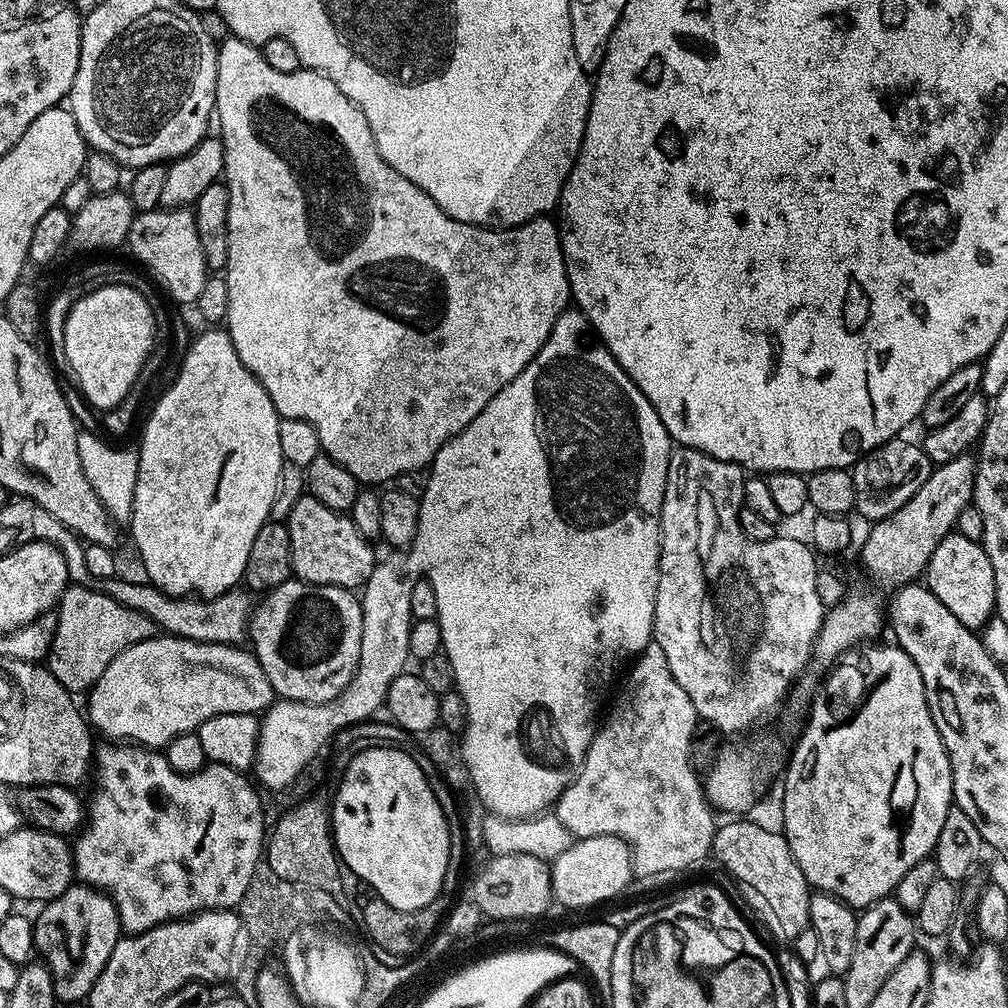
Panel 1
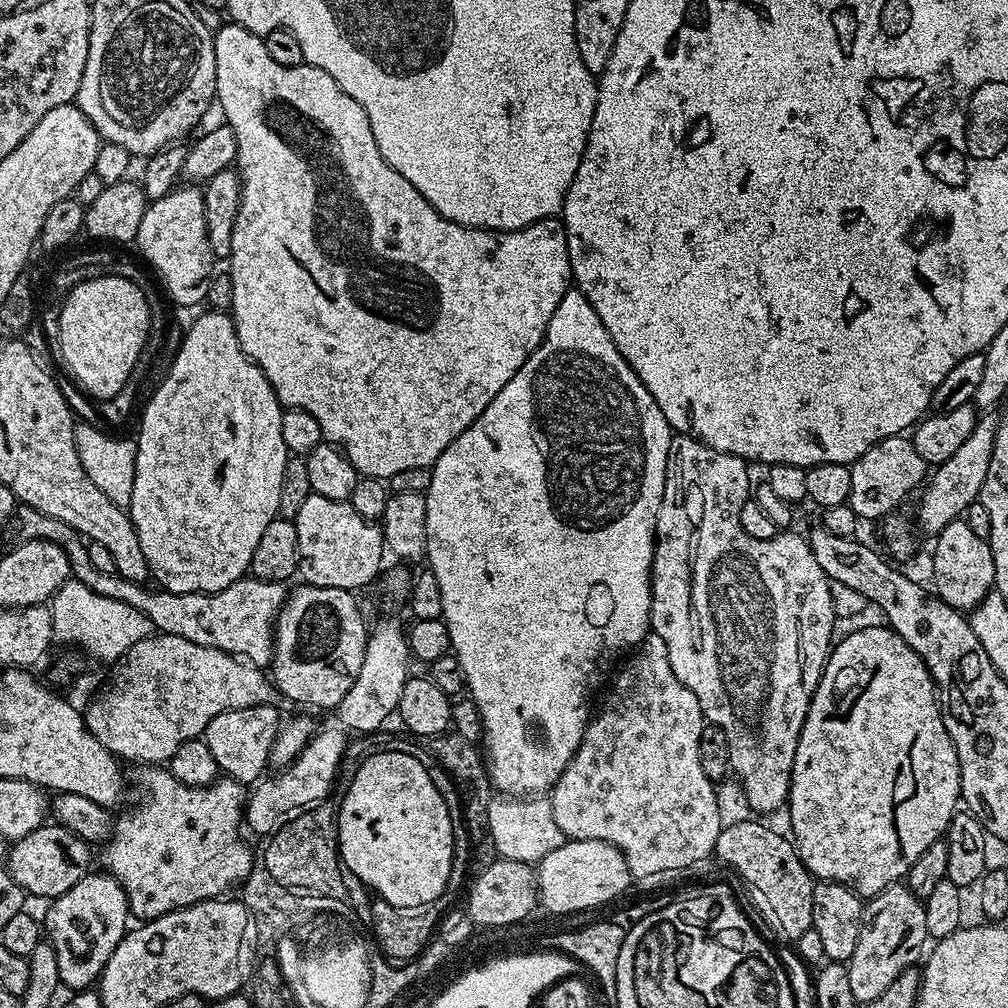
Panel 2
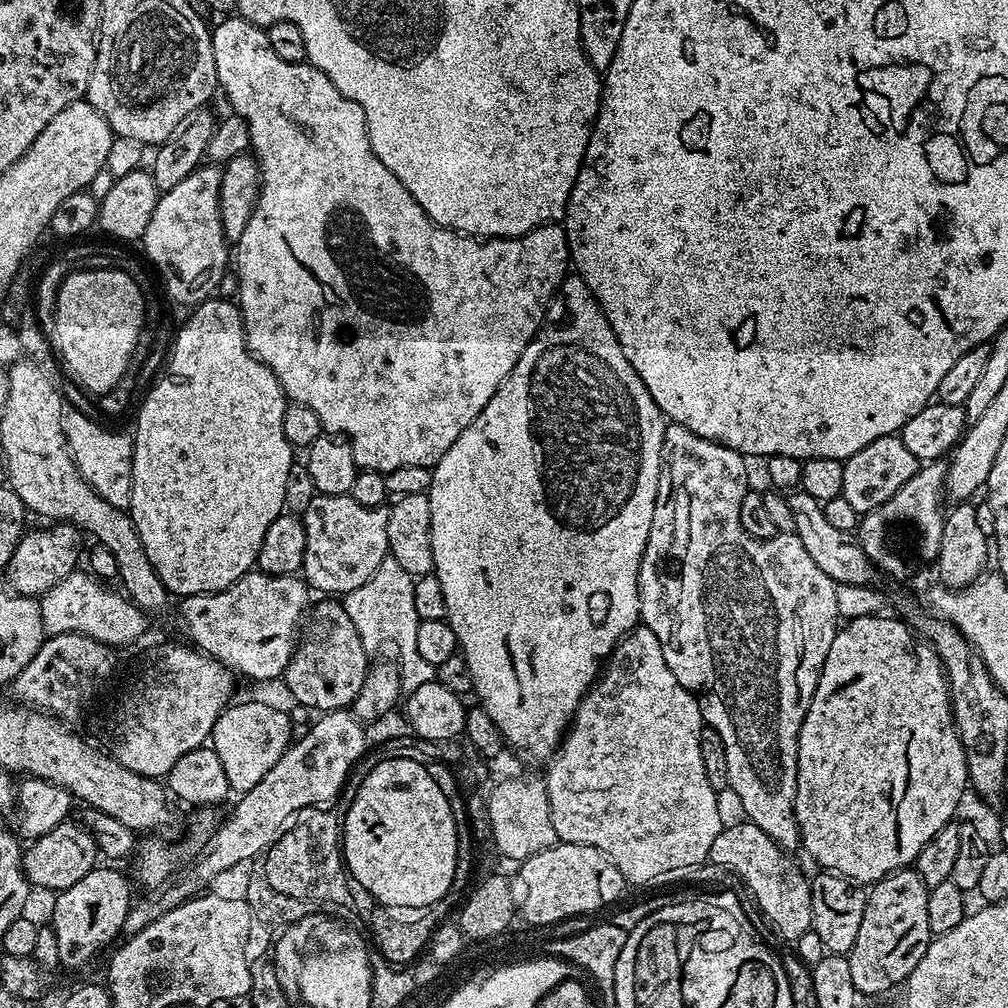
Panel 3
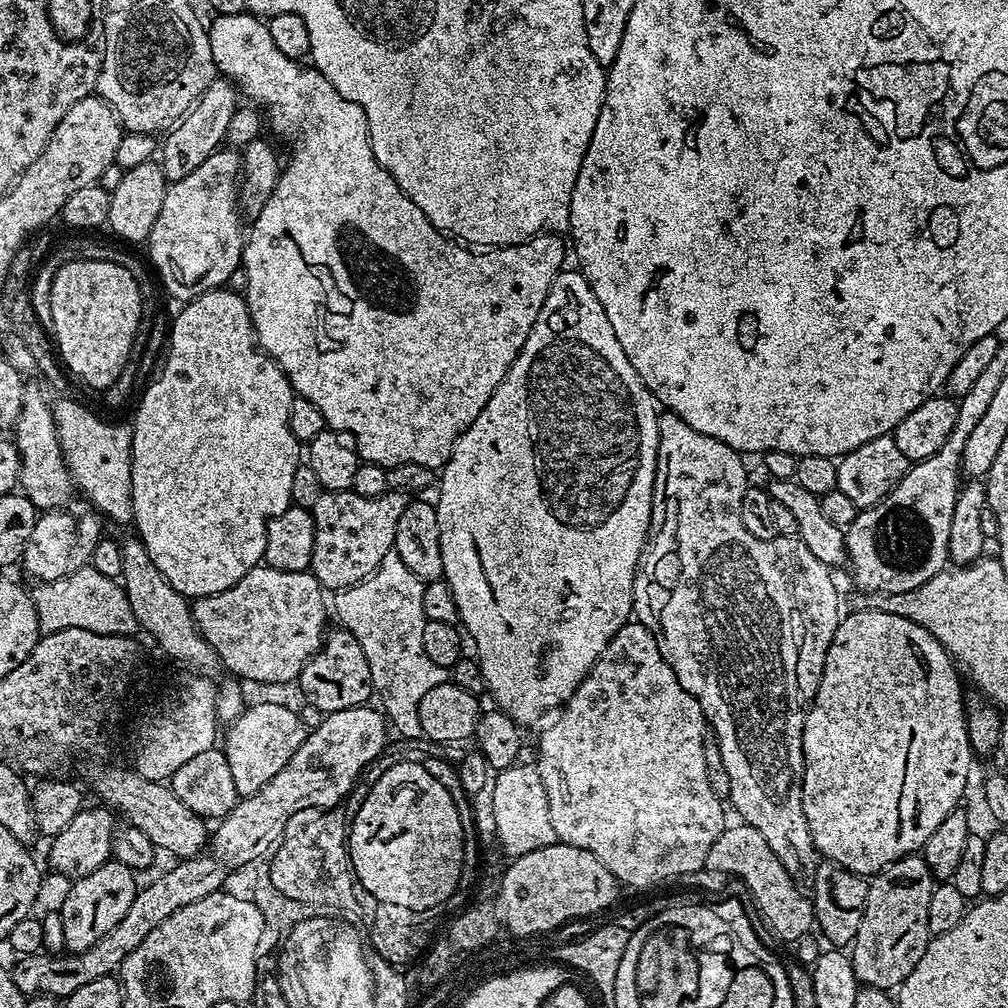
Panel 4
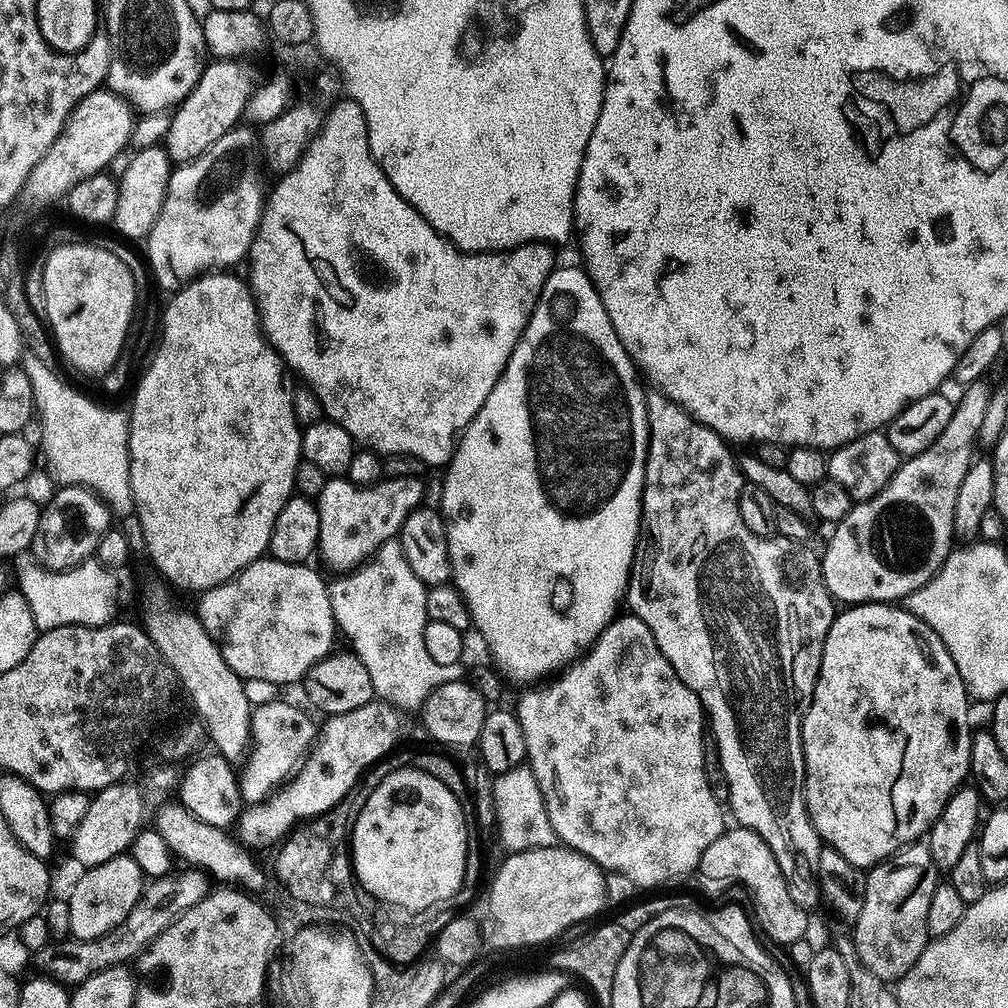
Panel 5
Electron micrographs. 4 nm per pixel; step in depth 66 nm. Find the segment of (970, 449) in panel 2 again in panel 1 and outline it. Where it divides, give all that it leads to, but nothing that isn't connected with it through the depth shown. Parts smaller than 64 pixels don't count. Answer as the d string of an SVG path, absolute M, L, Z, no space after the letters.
M965 454L954 458L950 462L933 467L930 478L926 478L926 483L922 485L922 490L906 502L894 514L890 514L884 520L875 521L868 532L868 537L864 540L864 549L861 550L860 556L864 559L864 568L872 572L872 576L884 588L889 590L897 586L903 586L919 581L925 575L928 560L934 554L938 542L953 531L956 526L956 519L962 514L962 510L969 507L972 499L972 487L976 481L976 460L971 455Z

